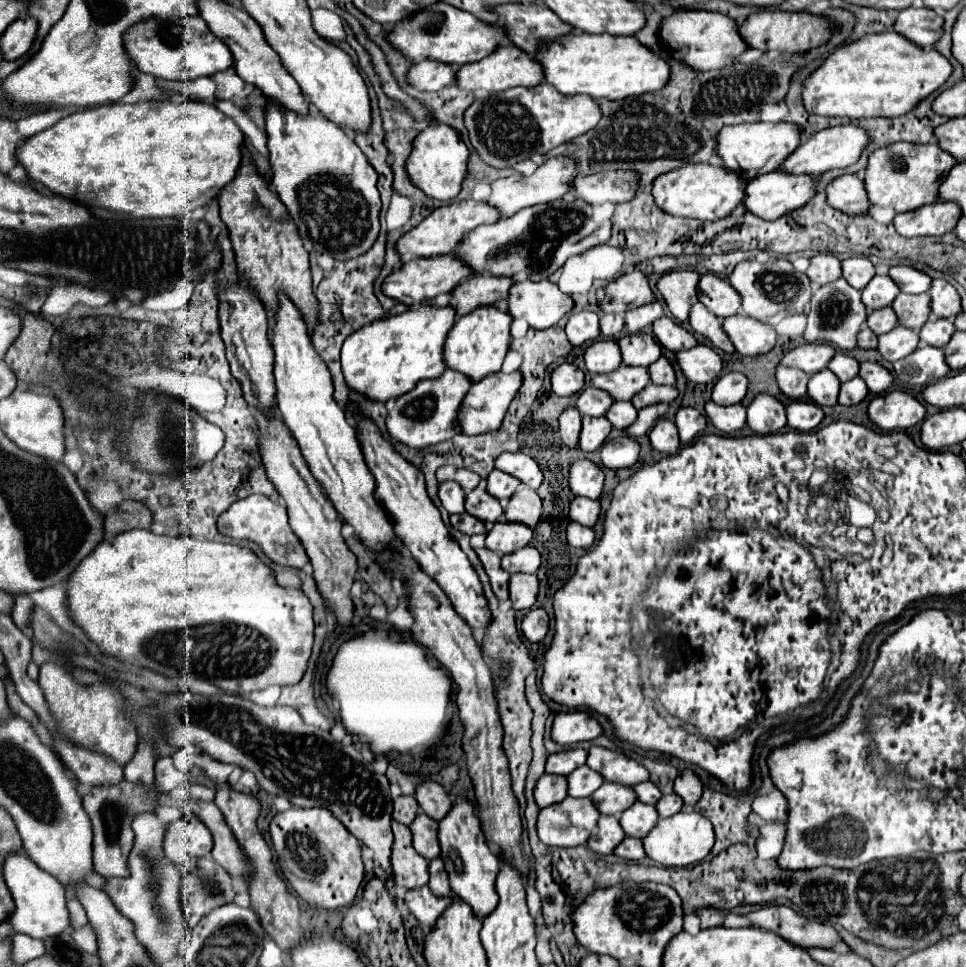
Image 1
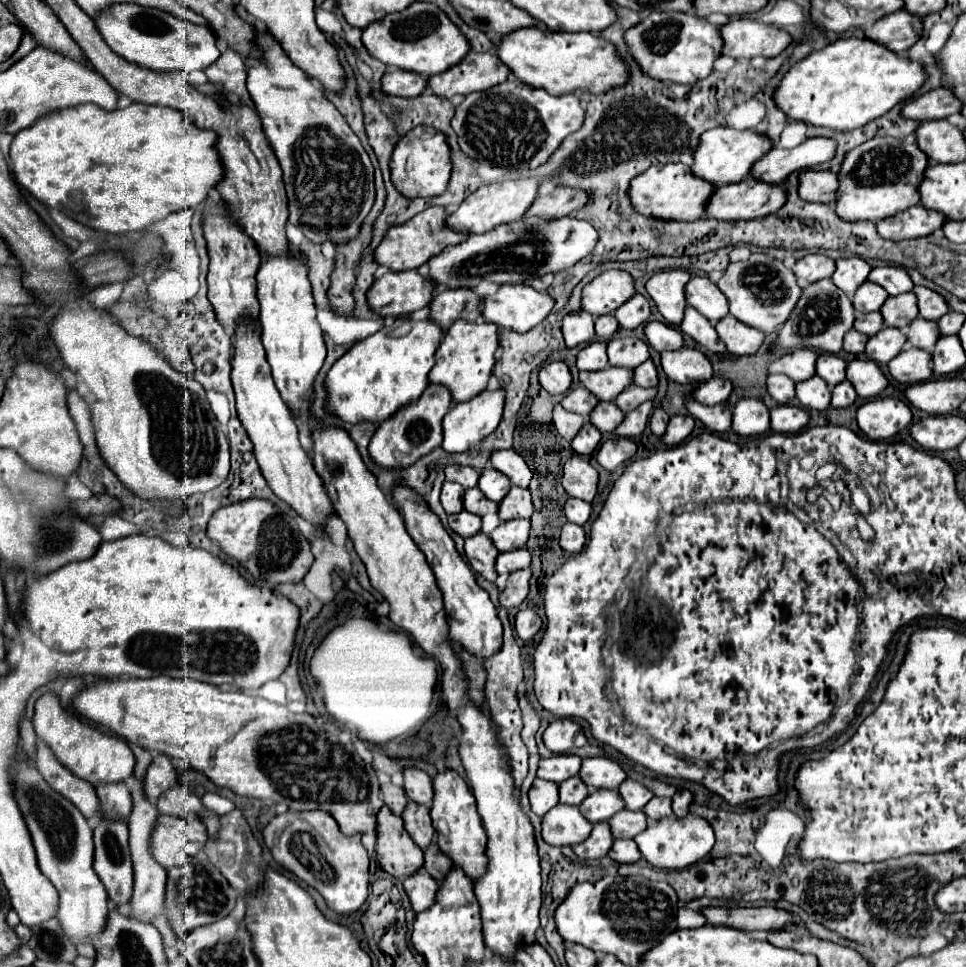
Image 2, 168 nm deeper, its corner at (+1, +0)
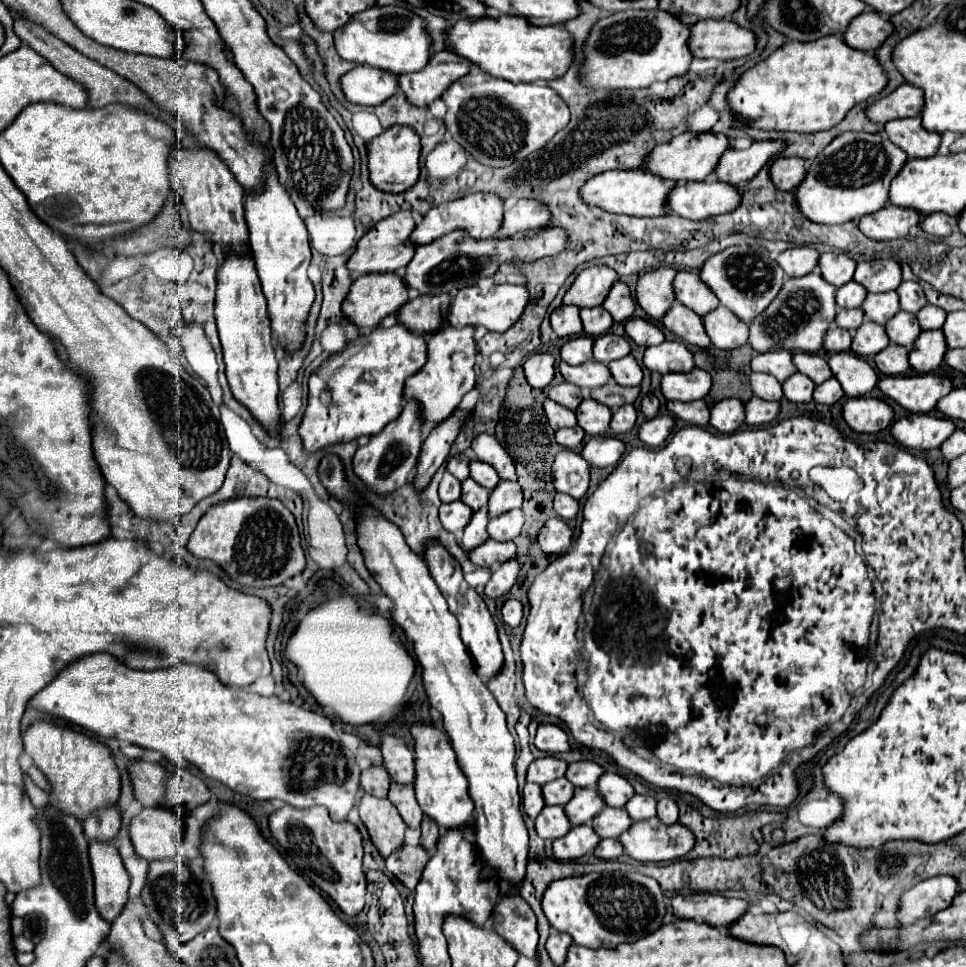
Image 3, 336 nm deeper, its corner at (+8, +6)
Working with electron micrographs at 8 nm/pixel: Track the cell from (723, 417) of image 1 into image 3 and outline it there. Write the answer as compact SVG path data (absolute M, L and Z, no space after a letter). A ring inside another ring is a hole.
M692 400L692 402L666 402L666 410L688 424L706 426L710 420L710 410L704 400Z

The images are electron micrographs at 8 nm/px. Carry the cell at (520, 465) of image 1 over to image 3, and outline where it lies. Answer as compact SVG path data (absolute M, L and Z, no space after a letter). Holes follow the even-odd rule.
M478 434L472 440L472 452L478 460L494 466L502 480L516 480L516 468L510 456L506 454L506 450L500 446L500 442L492 434Z

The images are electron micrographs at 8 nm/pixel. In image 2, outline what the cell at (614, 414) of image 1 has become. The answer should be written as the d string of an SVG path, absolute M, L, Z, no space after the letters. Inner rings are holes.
M599 402L599 406L591 412L591 424L597 426L603 434L613 432L623 422L623 418L625 414L615 402Z

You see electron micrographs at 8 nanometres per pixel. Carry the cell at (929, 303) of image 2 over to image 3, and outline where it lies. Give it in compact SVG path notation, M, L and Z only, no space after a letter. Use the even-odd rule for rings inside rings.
M902 282L898 288L896 288L898 296L900 296L900 308L904 312L910 312L910 314L916 314L920 310L920 306L926 304L926 296L924 296L924 290L918 282Z

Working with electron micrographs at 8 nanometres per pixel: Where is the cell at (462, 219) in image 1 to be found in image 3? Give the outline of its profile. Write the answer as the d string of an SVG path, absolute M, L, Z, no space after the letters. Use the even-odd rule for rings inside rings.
M398 212L392 214L378 224L374 224L356 244L354 254L348 258L348 270L352 274L374 274L374 272L396 272L400 268L406 268L406 264L412 260L414 248L410 244L410 232L414 228L414 218L410 212Z

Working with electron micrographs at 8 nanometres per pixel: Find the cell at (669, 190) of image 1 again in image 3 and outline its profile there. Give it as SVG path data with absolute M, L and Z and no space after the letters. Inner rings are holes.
M612 170L590 176L580 188L580 198L588 206L598 206L606 212L626 214L626 216L664 216L664 192L668 192L672 184L664 184L656 180L656 176L648 176L648 172L636 170Z

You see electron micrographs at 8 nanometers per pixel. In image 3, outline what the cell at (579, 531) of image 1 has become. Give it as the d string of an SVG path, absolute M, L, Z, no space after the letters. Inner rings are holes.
M550 518L546 524L540 528L538 534L538 546L544 554L562 554L570 548L572 544L572 530L568 524L560 518Z

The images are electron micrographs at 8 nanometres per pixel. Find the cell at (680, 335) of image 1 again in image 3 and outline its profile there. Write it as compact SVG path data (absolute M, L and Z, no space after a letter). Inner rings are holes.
M628 318L624 330L638 346L656 346L664 342L662 330L644 318Z

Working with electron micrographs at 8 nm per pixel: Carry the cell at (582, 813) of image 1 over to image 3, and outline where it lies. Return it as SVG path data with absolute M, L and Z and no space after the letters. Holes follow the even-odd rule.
M544 806L534 822L536 822L538 836L544 840L556 840L560 836L566 836L566 832L570 830L562 806Z

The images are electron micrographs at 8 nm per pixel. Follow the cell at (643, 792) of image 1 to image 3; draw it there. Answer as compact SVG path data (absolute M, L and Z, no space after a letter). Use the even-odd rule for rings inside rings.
M604 772L596 788L604 804L612 808L622 808L634 796L634 788L630 786L630 782L624 776L612 772Z

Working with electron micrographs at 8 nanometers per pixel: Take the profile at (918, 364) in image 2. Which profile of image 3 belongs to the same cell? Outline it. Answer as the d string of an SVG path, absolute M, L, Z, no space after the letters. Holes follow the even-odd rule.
M888 344L882 352L874 356L876 368L886 376L900 376L910 370L908 364L908 348L900 348L898 344Z

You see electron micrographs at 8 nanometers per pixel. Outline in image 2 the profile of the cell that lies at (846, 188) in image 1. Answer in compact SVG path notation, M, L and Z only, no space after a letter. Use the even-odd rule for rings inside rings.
M805 170L799 176L799 196L807 202L833 204L839 190L839 178L831 170Z

